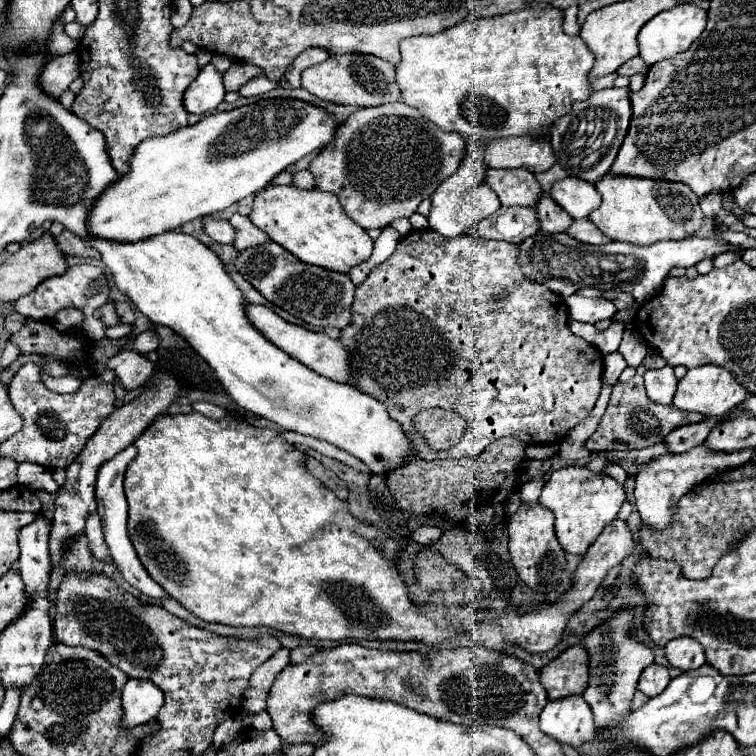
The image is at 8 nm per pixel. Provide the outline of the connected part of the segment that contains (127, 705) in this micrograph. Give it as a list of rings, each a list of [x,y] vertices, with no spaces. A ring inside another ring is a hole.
[[[128,679],[122,691],[124,725],[134,727],[148,723],[164,705],[164,693],[148,679]]]

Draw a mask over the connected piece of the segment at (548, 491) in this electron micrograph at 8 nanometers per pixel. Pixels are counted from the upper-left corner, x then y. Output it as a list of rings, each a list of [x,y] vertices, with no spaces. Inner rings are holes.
[[[564,467],[554,471],[540,495],[542,507],[552,511],[556,517],[554,529],[562,549],[572,555],[584,555],[584,551],[588,551],[602,529],[618,519],[618,511],[624,501],[624,487],[620,487],[606,473],[592,473],[586,467]]]

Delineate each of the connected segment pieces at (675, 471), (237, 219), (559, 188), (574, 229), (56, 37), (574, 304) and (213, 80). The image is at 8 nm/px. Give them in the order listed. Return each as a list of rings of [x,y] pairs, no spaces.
[[[702,445],[694,447],[688,453],[680,453],[680,455],[664,455],[660,459],[654,459],[648,465],[638,467],[636,473],[636,489],[634,489],[634,497],[636,497],[636,507],[640,511],[640,517],[644,521],[646,527],[650,527],[652,531],[664,531],[666,527],[672,525],[674,519],[674,511],[676,511],[676,503],[698,483],[702,483],[704,479],[722,473],[726,469],[732,467],[740,467],[744,463],[750,461],[752,451],[742,451],[742,453],[714,453],[714,451],[706,451]]]
[[[234,215],[232,219],[230,219],[230,225],[236,229],[236,239],[238,241],[234,241],[234,247],[238,247],[238,251],[242,251],[242,249],[248,249],[248,247],[256,247],[256,245],[264,245],[264,243],[268,243],[270,241],[270,237],[262,231],[262,229],[258,229],[248,217],[244,217],[244,215]]]
[[[566,177],[552,185],[550,197],[564,209],[572,219],[590,219],[590,213],[600,205],[600,195],[594,185],[584,183],[576,177]]]
[[[572,221],[572,225],[568,227],[566,235],[574,237],[574,239],[578,239],[582,243],[592,243],[592,245],[602,245],[602,243],[610,241],[588,221]]]
[[[58,21],[58,25],[52,29],[52,43],[50,43],[50,55],[64,55],[76,51],[76,43],[64,33],[64,25]]]
[[[570,295],[564,299],[568,307],[568,317],[582,323],[598,323],[602,319],[612,319],[616,313],[616,305],[608,299],[588,299],[582,295]]]
[[[214,65],[202,67],[196,81],[184,93],[184,107],[188,113],[204,115],[214,111],[224,101],[224,85],[222,75],[214,69]]]

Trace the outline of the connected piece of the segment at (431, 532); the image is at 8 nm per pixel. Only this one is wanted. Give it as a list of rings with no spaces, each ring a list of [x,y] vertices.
[[[422,525],[418,531],[412,533],[412,541],[416,543],[434,543],[440,535],[440,527],[430,527],[430,525]]]

